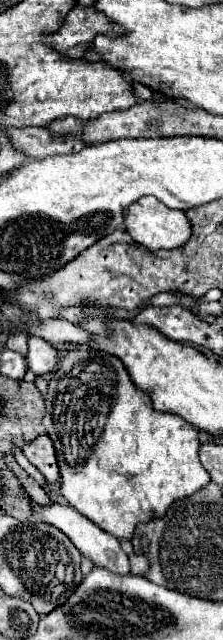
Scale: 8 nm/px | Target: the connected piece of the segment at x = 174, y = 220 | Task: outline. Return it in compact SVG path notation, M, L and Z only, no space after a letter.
M141 197L127 209L125 229L149 251L175 249L189 241L191 225L183 211L169 209L155 197Z

